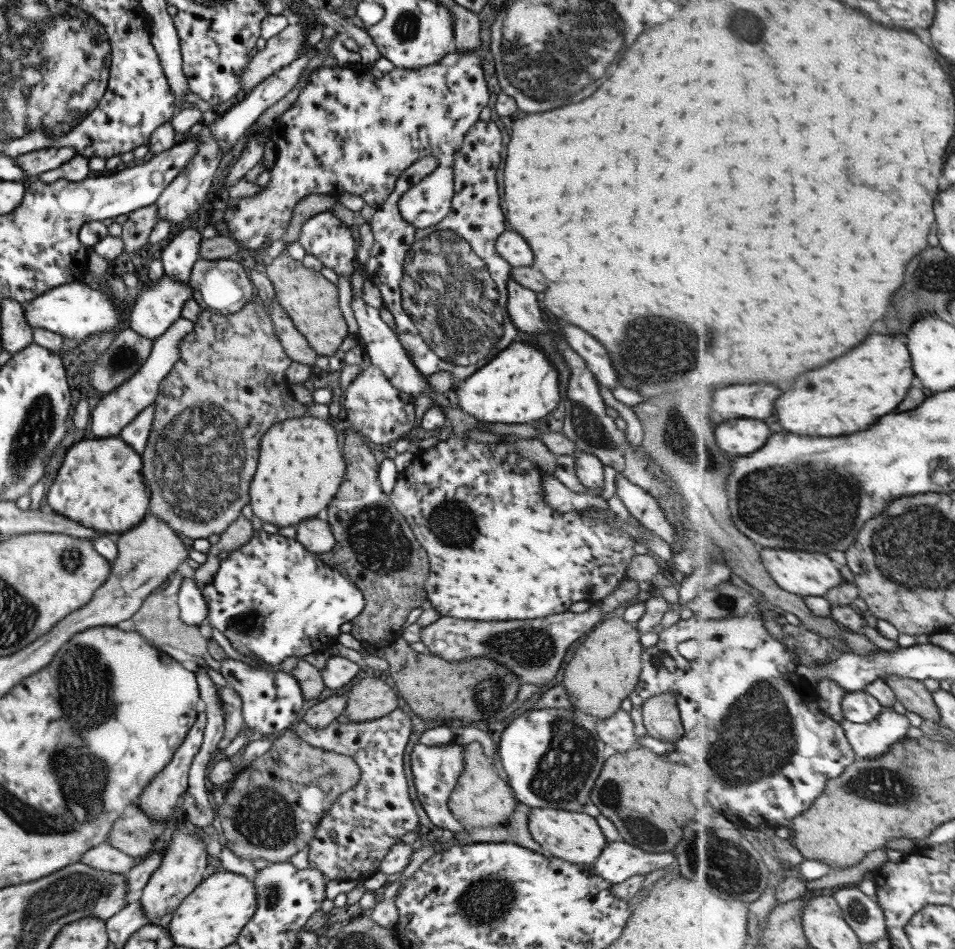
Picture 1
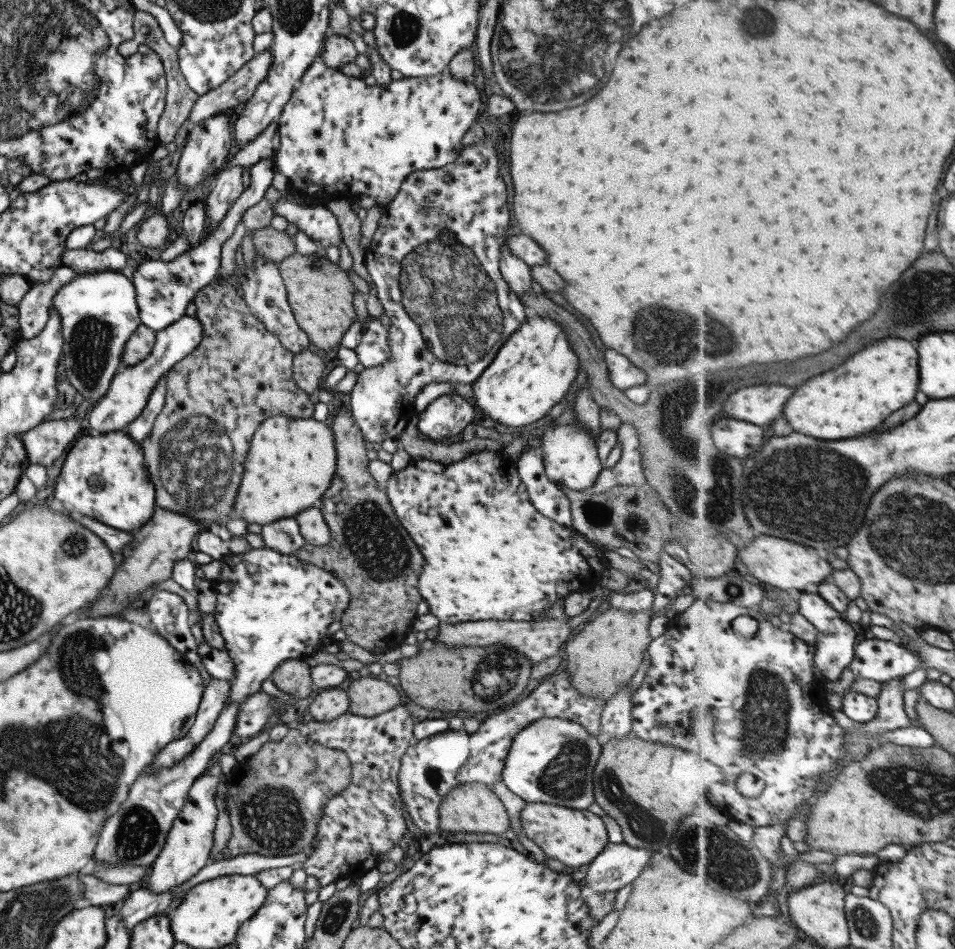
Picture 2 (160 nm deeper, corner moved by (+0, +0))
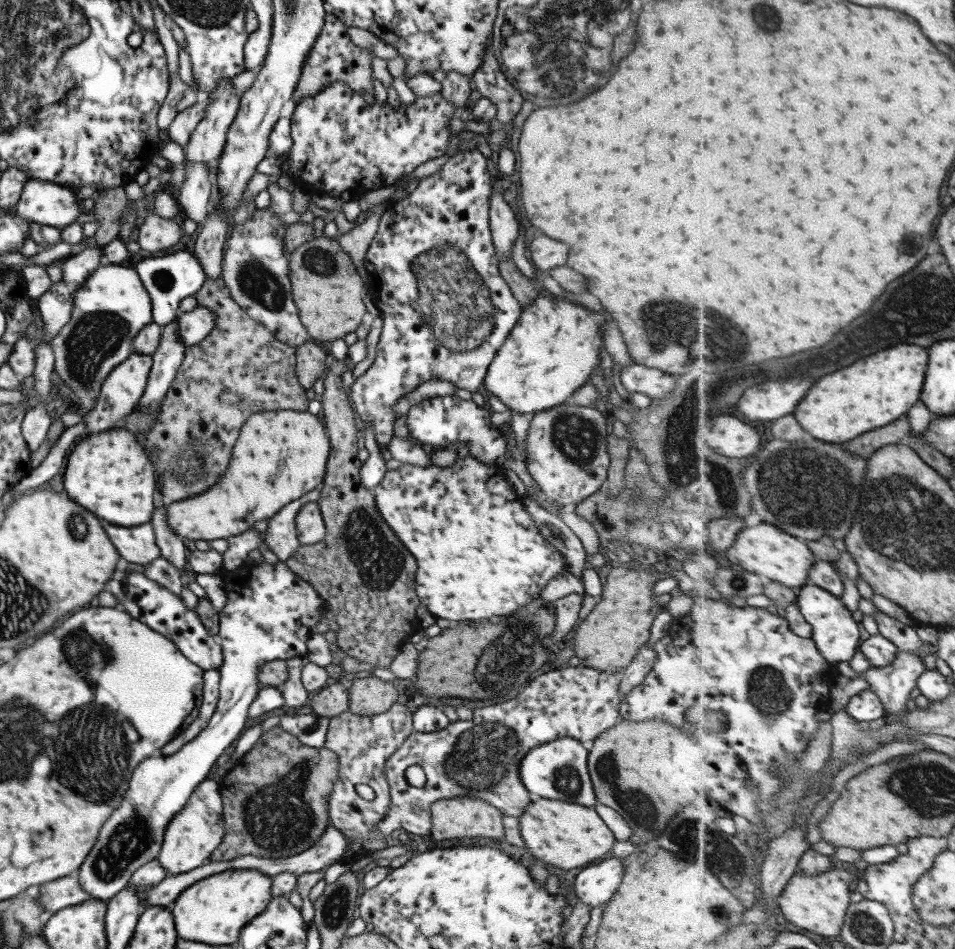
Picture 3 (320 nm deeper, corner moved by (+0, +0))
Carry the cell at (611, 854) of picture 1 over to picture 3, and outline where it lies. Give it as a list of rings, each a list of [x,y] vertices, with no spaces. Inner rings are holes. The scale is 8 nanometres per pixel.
[[[611,855],[582,867],[573,879],[572,889],[576,899],[593,908],[601,906],[615,892],[622,872],[622,859]]]

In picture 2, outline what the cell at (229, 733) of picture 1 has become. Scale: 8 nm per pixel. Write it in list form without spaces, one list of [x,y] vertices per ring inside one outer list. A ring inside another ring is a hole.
[[[262,691],[249,696],[239,705],[232,735],[238,736],[240,740],[256,736],[274,709],[273,698]]]

